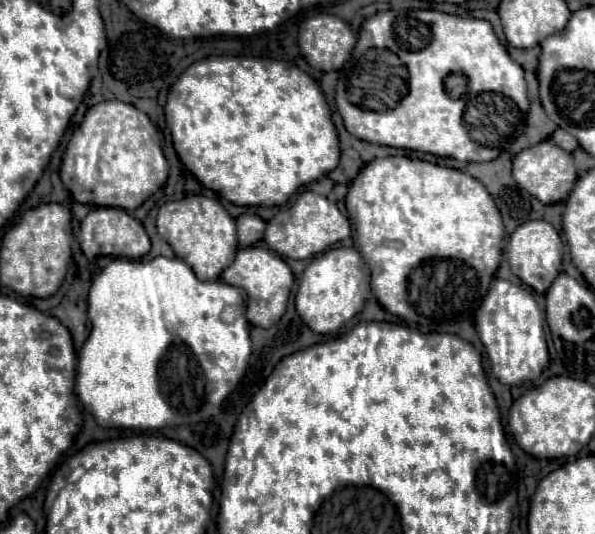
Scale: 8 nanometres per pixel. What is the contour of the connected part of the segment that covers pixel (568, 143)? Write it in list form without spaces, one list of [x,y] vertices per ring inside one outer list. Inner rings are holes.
[[[556,129],[550,139],[552,139],[558,147],[562,147],[564,151],[568,151],[568,153],[572,153],[572,151],[578,147],[578,141],[576,141],[568,131],[564,131],[564,129]]]

